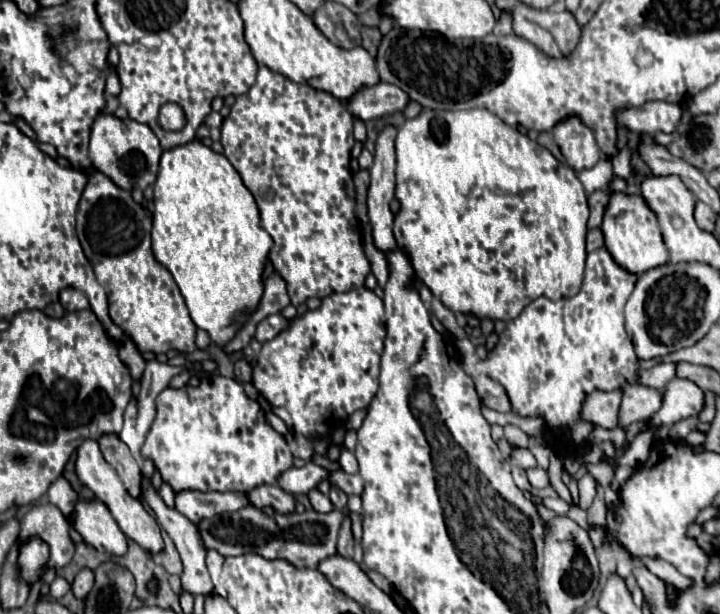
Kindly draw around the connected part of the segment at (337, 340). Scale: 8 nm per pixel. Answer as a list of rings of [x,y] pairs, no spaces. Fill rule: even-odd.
[[[367,288],[331,294],[323,298],[317,310],[309,310],[291,320],[289,330],[281,332],[275,340],[265,342],[257,366],[253,368],[253,386],[271,402],[271,406],[283,406],[293,418],[293,434],[321,438],[335,422],[345,422],[355,410],[369,406],[377,392],[379,362],[385,340],[385,310],[379,296]]]

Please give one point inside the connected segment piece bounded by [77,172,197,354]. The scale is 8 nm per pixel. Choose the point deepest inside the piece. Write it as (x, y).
(144, 301)

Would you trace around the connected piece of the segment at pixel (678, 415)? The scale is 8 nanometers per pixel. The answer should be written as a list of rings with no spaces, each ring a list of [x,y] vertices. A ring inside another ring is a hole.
[[[673,378],[663,388],[663,406],[655,414],[655,422],[661,426],[671,426],[673,422],[697,416],[703,408],[703,390],[685,378]]]

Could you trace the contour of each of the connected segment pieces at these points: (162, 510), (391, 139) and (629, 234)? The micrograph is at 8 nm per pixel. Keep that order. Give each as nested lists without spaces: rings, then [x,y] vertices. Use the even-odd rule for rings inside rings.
[[[143,478],[143,498],[147,502],[147,506],[151,506],[151,510],[157,514],[157,520],[161,524],[161,528],[171,536],[171,540],[175,542],[177,546],[177,552],[183,560],[183,574],[181,574],[181,582],[183,582],[183,588],[187,588],[187,592],[191,592],[193,596],[195,594],[211,594],[213,590],[213,584],[211,584],[211,578],[209,578],[209,572],[207,572],[207,566],[205,566],[205,554],[207,550],[203,548],[203,538],[199,536],[199,528],[195,528],[195,522],[187,520],[181,512],[175,512],[173,508],[167,508],[161,500],[161,496],[153,490],[151,482]]]
[[[387,126],[377,138],[375,162],[371,166],[371,186],[367,196],[369,219],[373,226],[373,244],[381,252],[397,248],[393,238],[393,214],[389,200],[395,190],[395,128]]]
[[[613,192],[609,198],[609,204],[607,204],[607,210],[605,210],[601,230],[605,234],[605,248],[609,250],[613,260],[621,268],[629,270],[631,274],[643,274],[651,268],[657,268],[657,266],[669,262],[669,252],[663,244],[663,236],[661,236],[657,218],[639,194],[627,196],[621,192]]]

